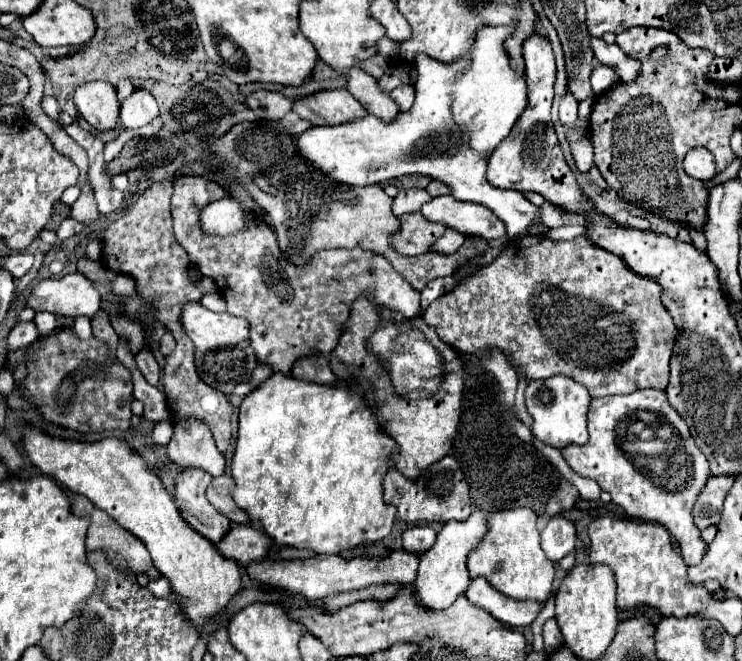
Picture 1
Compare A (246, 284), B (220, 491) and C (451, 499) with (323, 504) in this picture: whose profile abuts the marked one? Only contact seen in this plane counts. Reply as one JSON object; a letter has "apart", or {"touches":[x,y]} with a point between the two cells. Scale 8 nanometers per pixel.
{"A":{"touches":[282,374]},"B":{"touches":[235,501]},"C":{"touches":[382,492]}}

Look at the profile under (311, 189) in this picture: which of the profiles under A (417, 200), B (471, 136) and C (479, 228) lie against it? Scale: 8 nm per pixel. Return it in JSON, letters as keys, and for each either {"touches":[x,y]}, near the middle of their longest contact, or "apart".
{"A":{"touches":[393,211]},"B":{"touches":[328,176]},"C":{"touches":[478,237]}}

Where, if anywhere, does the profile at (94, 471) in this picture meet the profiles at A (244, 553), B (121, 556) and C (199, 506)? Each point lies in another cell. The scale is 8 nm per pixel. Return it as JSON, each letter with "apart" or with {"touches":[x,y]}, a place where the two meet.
{"A":{"touches":[226,556]},"B":{"touches":[122,527]},"C":{"touches":[188,524]}}

